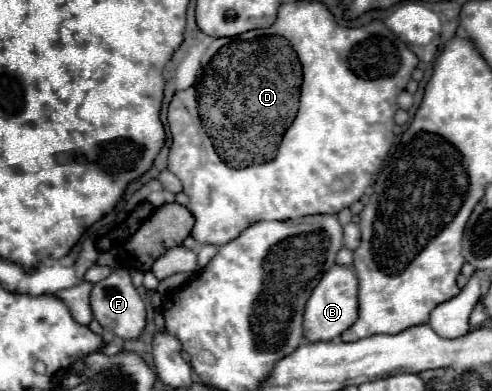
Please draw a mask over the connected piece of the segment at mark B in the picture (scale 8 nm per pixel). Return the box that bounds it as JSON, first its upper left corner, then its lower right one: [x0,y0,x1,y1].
[303,264,357,342]

